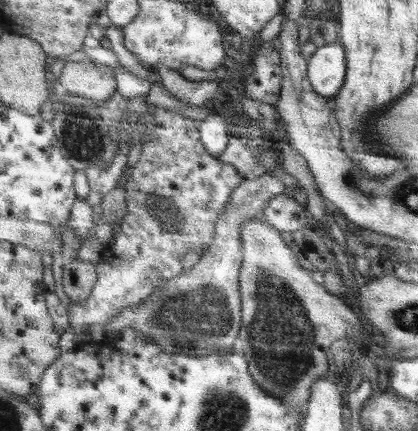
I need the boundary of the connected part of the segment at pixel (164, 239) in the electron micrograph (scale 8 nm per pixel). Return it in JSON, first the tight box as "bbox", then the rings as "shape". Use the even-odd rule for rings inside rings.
{"bbox":[67,111,243,335],"shape":[[[161,111],[157,117],[155,133],[151,135],[151,141],[145,141],[141,159],[131,171],[131,181],[127,185],[129,215],[123,219],[123,231],[117,237],[117,247],[111,249],[121,263],[113,263],[113,267],[109,267],[109,261],[97,263],[99,281],[91,297],[85,303],[69,303],[67,307],[71,333],[81,335],[85,327],[109,325],[117,313],[137,307],[155,295],[165,279],[177,277],[183,271],[179,265],[183,253],[203,245],[207,249],[215,237],[215,221],[227,197],[231,197],[233,189],[243,181],[235,167],[211,157],[205,151],[199,137],[199,127],[191,119],[185,119],[173,111]],[[153,191],[169,197],[177,205],[179,215],[183,215],[179,233],[167,233],[163,223],[155,221],[155,217],[149,213],[145,193]]]}

